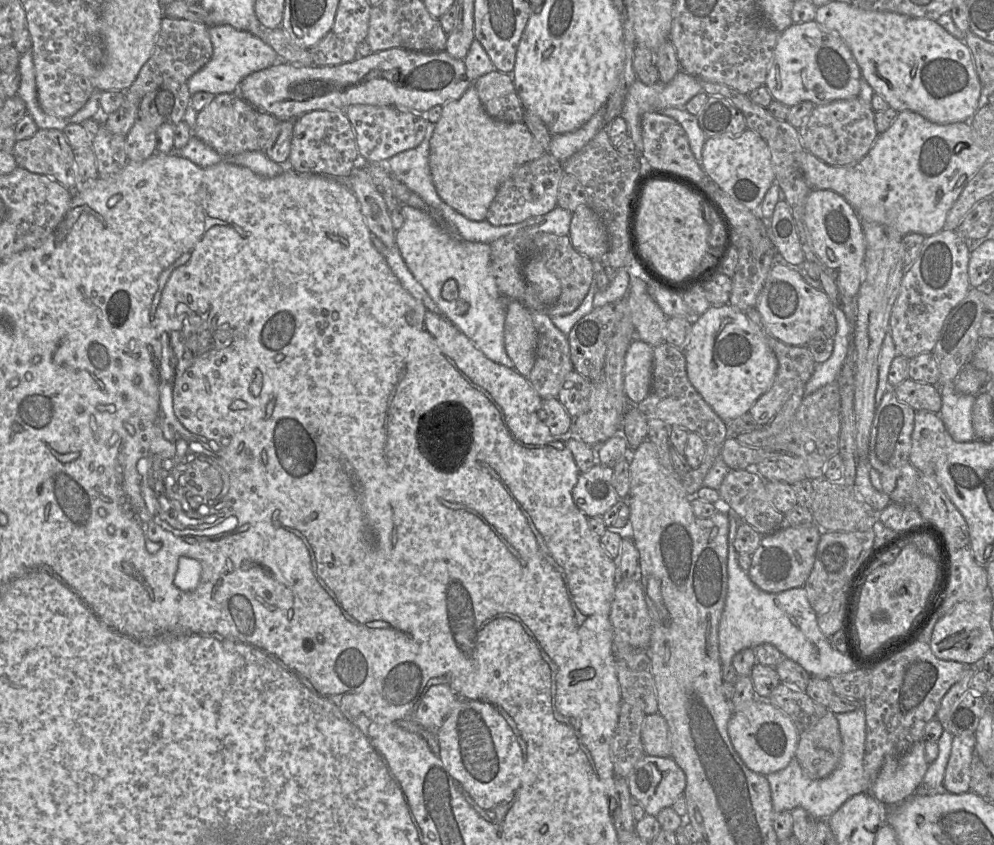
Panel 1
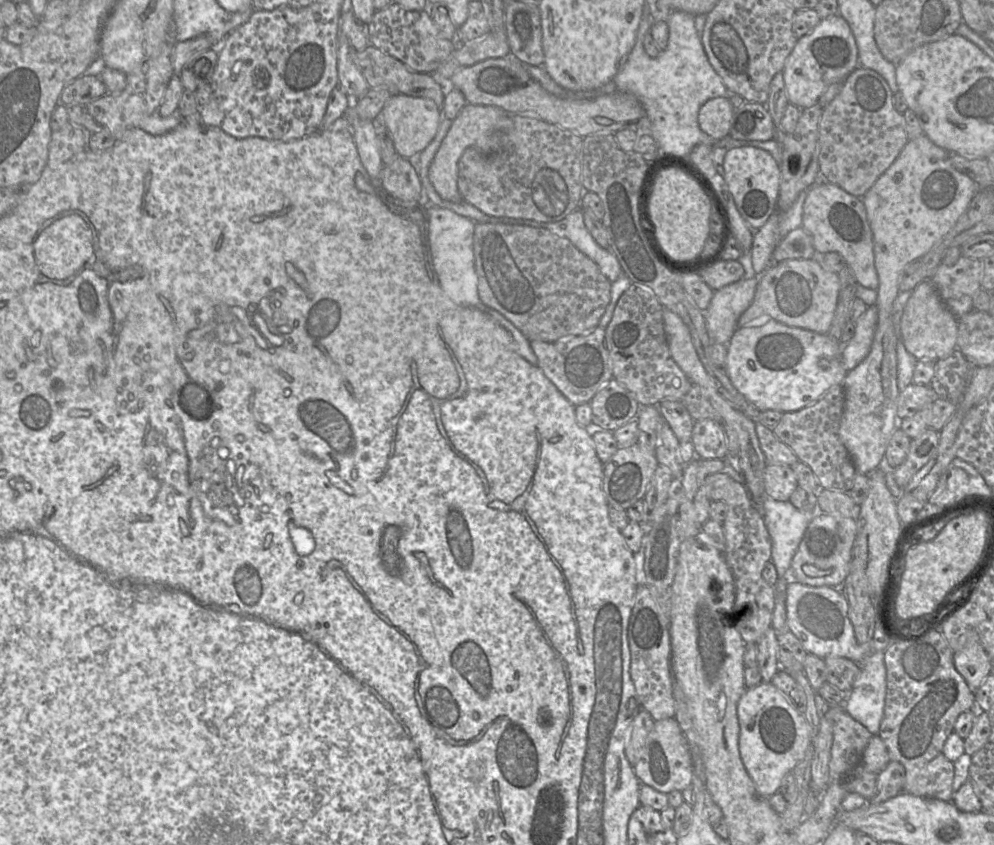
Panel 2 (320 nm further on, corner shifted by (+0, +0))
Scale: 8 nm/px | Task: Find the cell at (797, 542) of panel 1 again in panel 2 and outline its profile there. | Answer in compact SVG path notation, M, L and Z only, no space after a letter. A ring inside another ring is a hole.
M817 514L808 524L790 568L797 582L812 587L840 587L850 571L857 521L851 517Z

